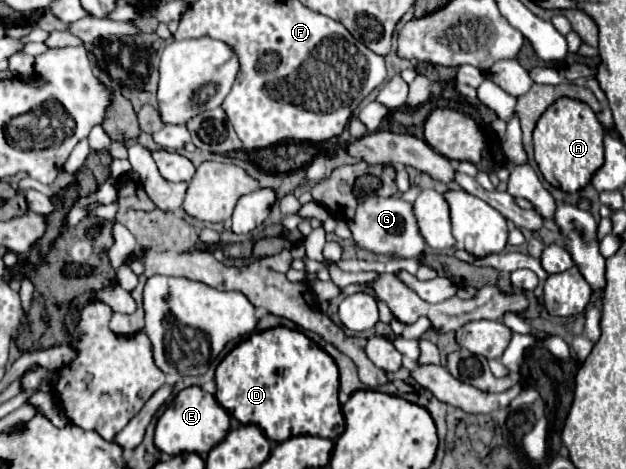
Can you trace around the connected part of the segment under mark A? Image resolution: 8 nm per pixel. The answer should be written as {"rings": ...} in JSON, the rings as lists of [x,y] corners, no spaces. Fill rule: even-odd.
{"rings":[[[560,98],[538,120],[534,128],[534,158],[542,176],[554,188],[576,194],[592,182],[592,174],[604,164],[604,126],[584,102]]]}

